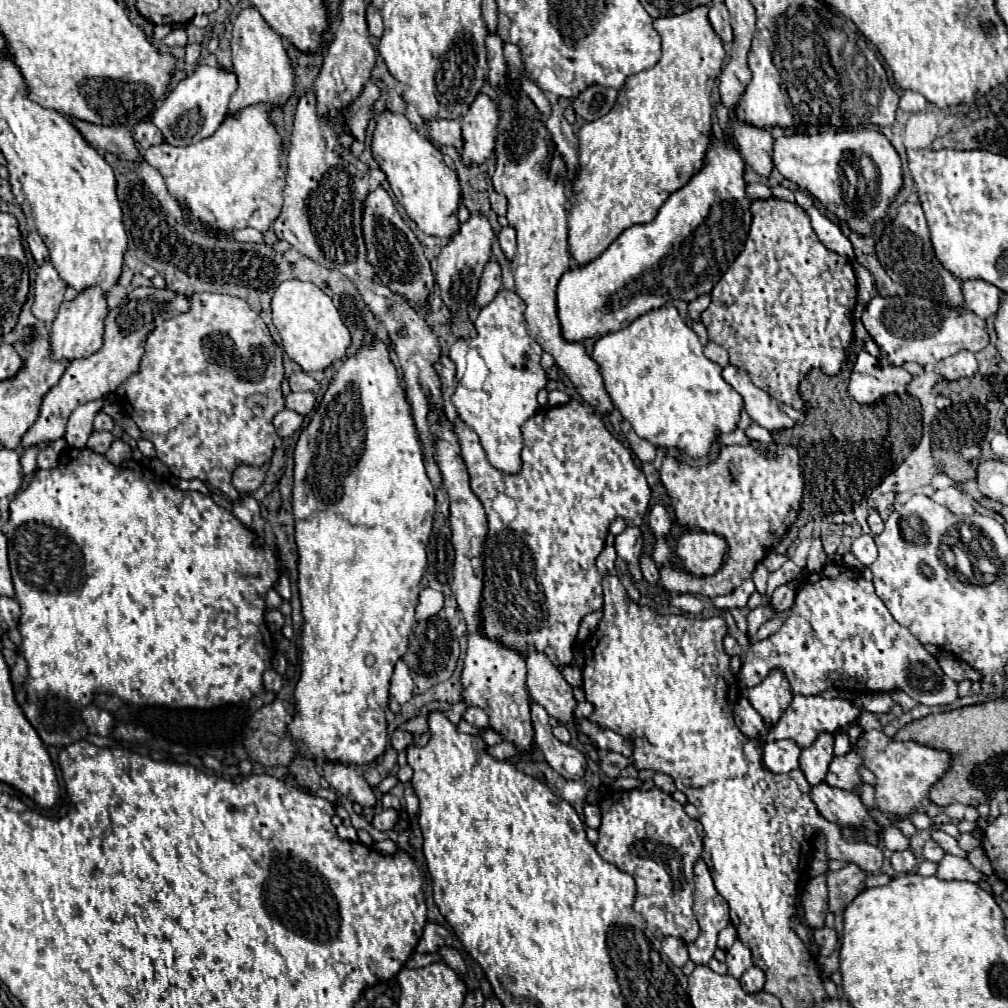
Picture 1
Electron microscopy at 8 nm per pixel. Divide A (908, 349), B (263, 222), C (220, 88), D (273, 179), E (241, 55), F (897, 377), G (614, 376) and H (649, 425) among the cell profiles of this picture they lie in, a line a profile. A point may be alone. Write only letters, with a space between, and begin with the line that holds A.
A
B D
C
E
F
G H

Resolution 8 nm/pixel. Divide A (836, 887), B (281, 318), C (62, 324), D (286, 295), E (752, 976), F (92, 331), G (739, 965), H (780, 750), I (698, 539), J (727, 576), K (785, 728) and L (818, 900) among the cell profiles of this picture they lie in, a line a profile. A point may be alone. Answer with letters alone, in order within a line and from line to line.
A
B D
C F
E
G
H
I
J
K
L

